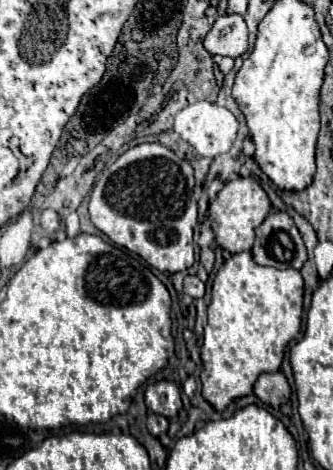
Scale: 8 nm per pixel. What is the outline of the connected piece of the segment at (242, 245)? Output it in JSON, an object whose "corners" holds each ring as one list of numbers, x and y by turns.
{"corners":[[252,176,226,182,224,188,214,198,214,202,210,204,210,222,212,222,212,230,216,234,218,246,228,250,230,254,248,252,254,244,254,230,262,224,262,220,266,218,266,214,270,210,272,210,272,206,270,206,266,192]]}

